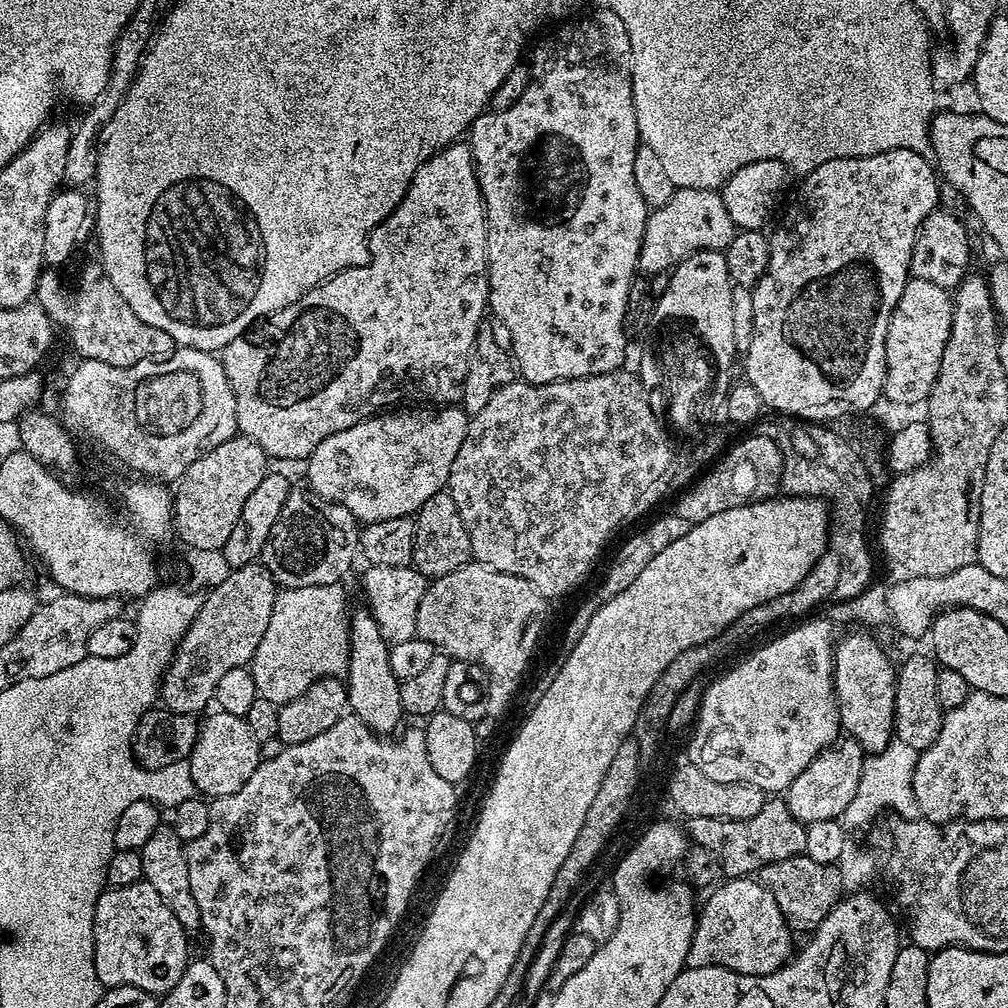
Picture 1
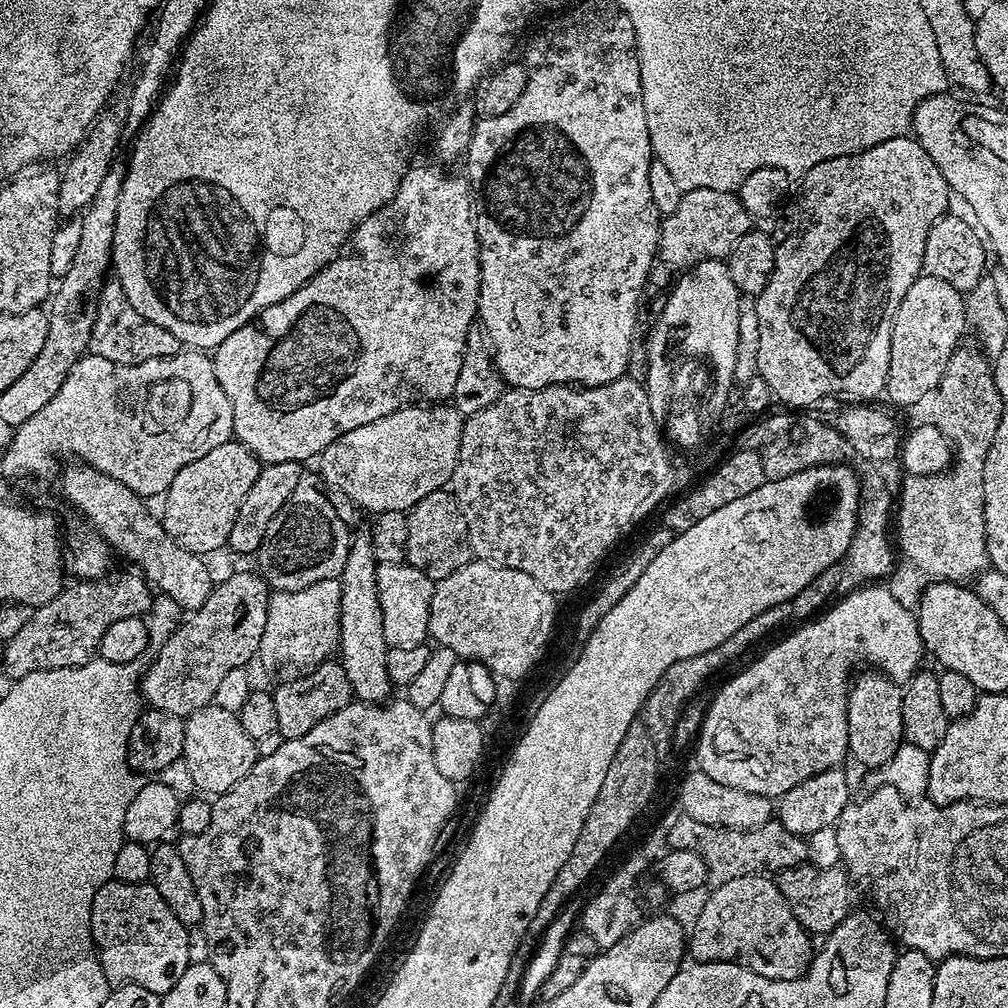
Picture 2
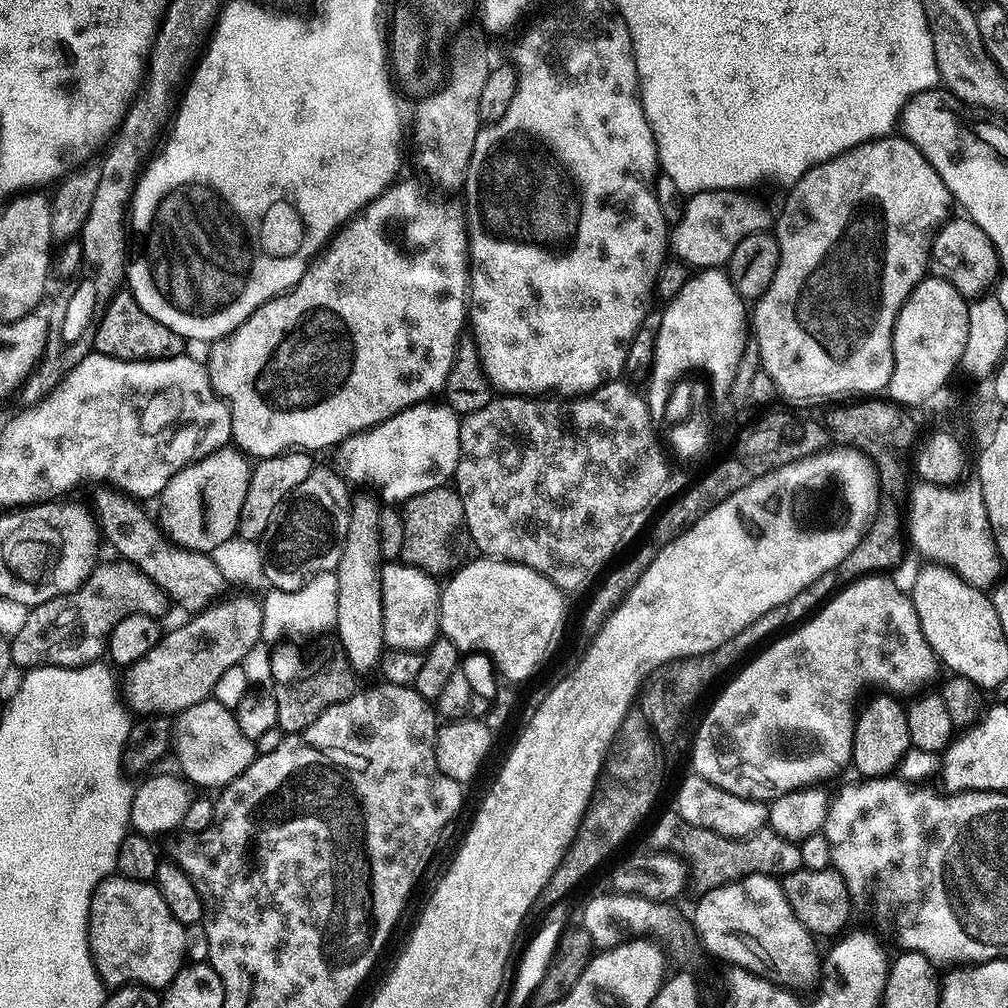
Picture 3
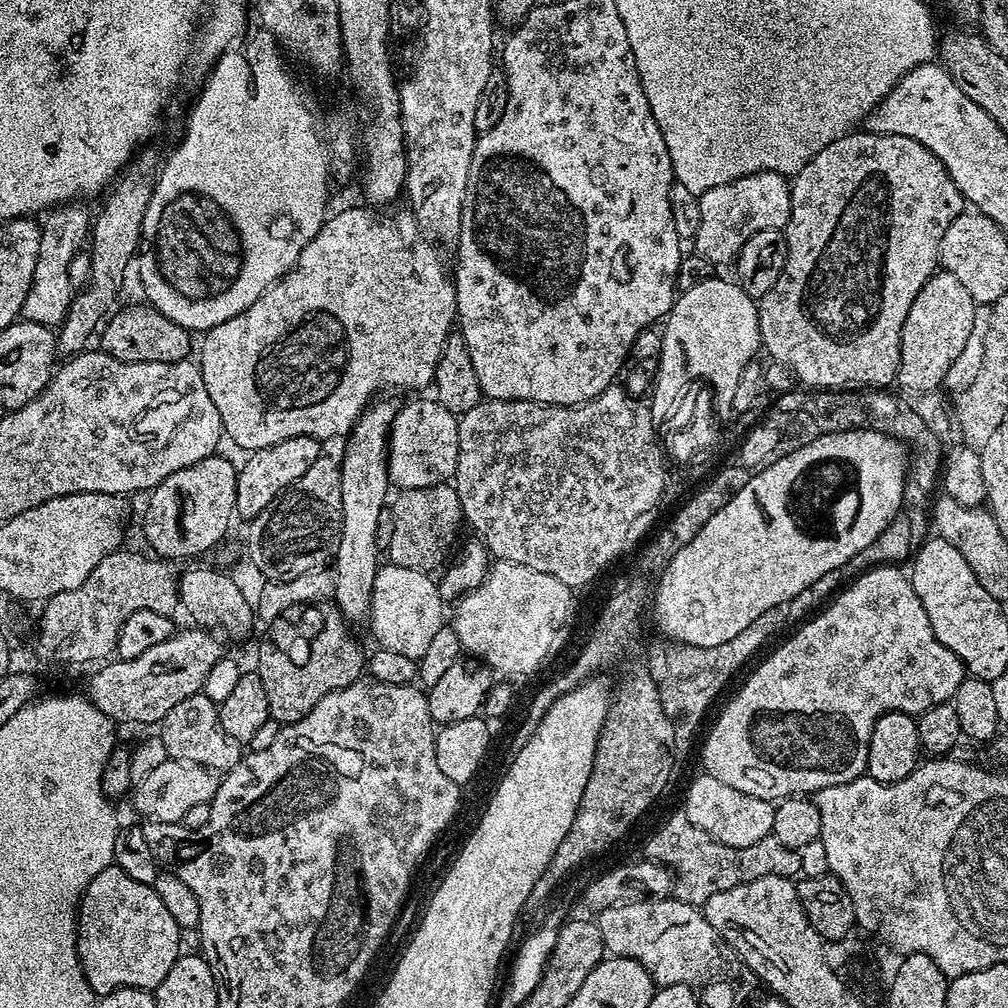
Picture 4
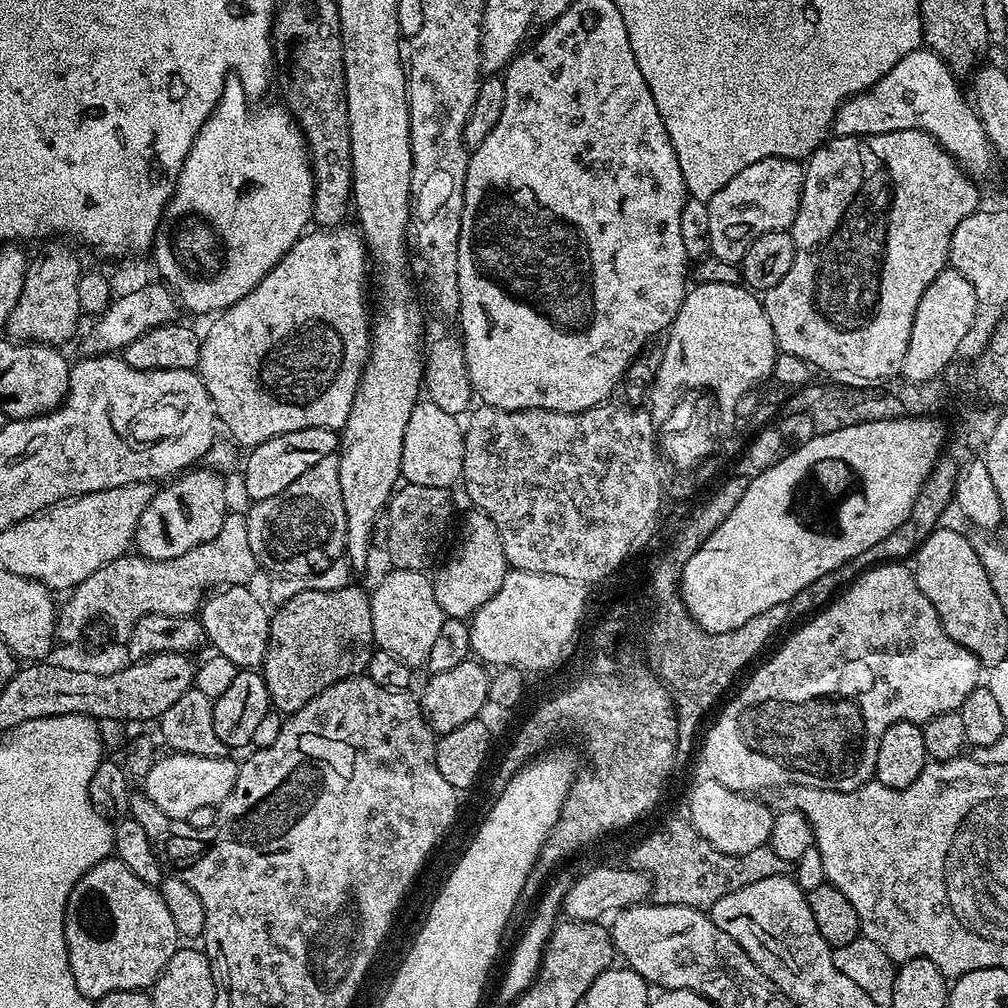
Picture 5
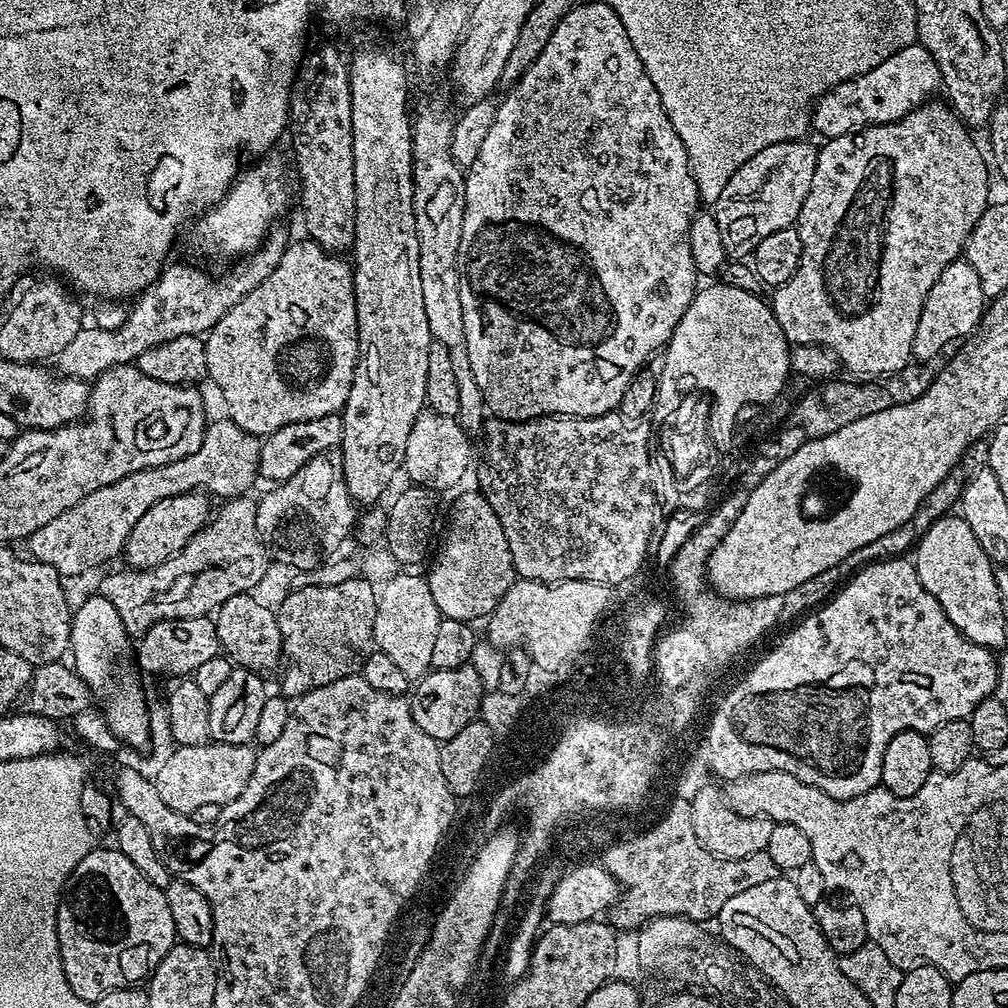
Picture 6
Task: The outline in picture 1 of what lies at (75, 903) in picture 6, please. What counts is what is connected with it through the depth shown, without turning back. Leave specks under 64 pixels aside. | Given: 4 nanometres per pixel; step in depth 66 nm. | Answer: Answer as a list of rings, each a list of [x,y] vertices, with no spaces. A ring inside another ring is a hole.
[[[141,882],[121,888],[105,887],[94,906],[94,962],[101,985],[109,989],[125,984],[153,994],[169,992],[174,982],[182,978],[186,966],[190,963],[188,936],[189,933],[182,926],[182,922],[174,918],[170,906],[162,902],[154,886]]]

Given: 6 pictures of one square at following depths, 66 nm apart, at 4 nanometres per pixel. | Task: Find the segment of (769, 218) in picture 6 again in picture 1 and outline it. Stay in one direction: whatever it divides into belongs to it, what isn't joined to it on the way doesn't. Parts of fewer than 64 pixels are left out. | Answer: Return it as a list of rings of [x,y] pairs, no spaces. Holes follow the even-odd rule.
[[[678,188],[673,191],[670,202],[649,211],[644,245],[640,251],[639,271],[664,272],[676,267],[696,252],[718,252],[728,247],[737,234],[736,223],[726,214],[719,191],[711,188]]]

